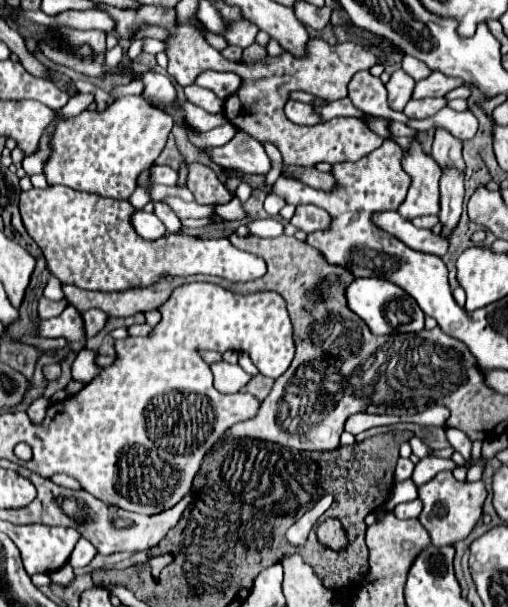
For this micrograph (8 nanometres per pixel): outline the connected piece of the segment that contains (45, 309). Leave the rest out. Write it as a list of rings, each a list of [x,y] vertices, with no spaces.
[[[42,297],[40,303],[38,303],[38,315],[40,315],[40,319],[50,319],[50,317],[60,315],[66,307],[68,307],[66,297],[60,299],[60,301],[50,301],[50,299]]]

